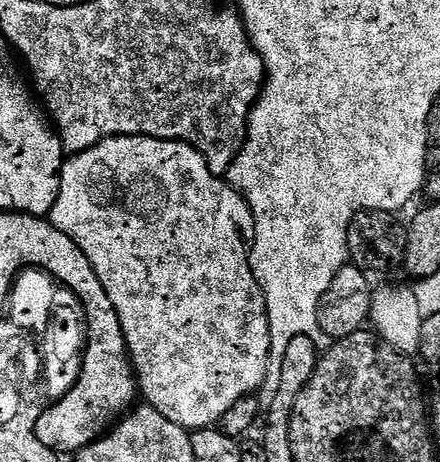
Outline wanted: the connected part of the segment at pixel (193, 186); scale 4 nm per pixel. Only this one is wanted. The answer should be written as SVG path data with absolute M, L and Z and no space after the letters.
M111 136L102 142L98 142L90 150L69 155L65 159L64 169L60 172L60 193L56 199L56 204L52 207L50 223L58 230L62 230L62 234L69 236L82 250L82 254L86 254L90 266L94 266L94 270L98 274L98 278L102 282L102 286L112 303L111 311L116 315L118 322L122 326L124 342L128 346L128 354L136 374L139 391L142 393L142 396L148 399L145 400L147 407L158 410L158 414L162 414L162 418L170 418L170 422L174 422L178 426L195 430L198 428L213 427L213 425L224 417L226 410L230 410L230 406L234 406L234 402L238 402L238 398L259 393L260 387L264 385L264 380L268 377L268 361L272 358L272 331L268 325L268 308L264 304L264 292L260 288L259 282L254 278L252 267L248 261L248 255L252 253L252 246L256 239L256 223L252 217L250 206L240 197L240 193L228 183L227 179L214 175L208 165L208 159L197 148L192 147L191 144L183 144L180 140L159 140L153 136Z

